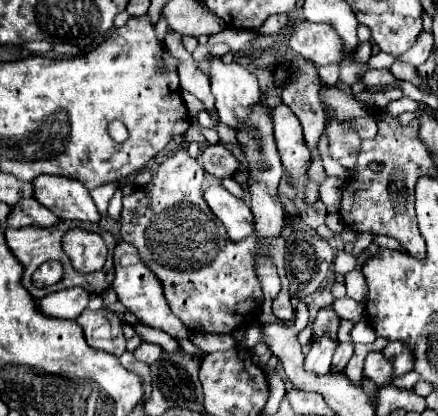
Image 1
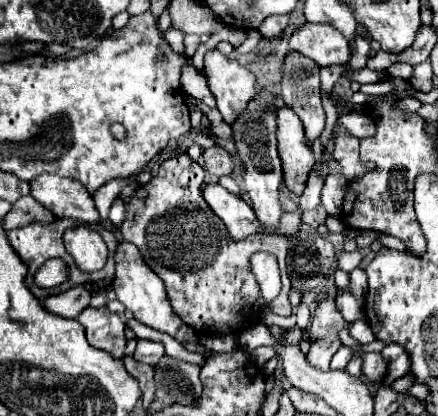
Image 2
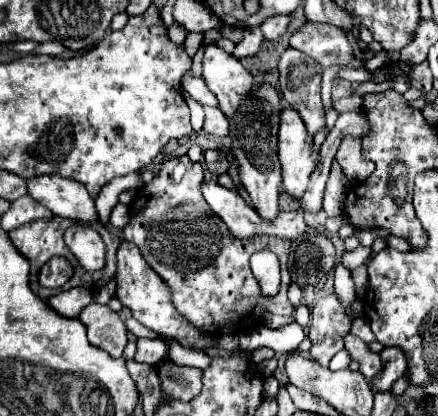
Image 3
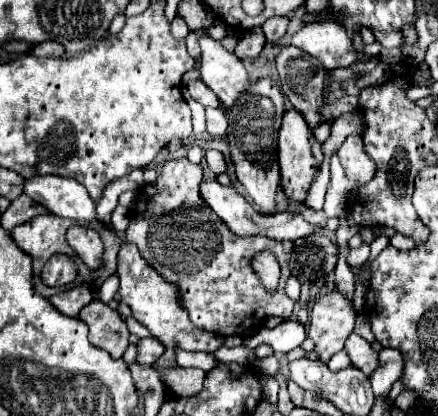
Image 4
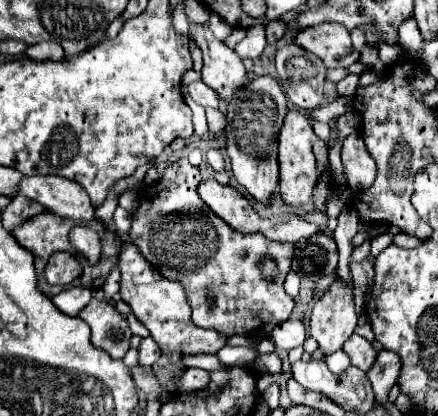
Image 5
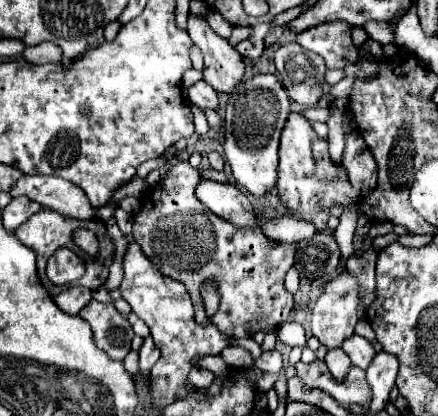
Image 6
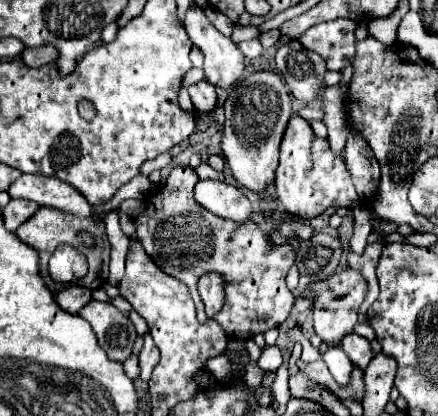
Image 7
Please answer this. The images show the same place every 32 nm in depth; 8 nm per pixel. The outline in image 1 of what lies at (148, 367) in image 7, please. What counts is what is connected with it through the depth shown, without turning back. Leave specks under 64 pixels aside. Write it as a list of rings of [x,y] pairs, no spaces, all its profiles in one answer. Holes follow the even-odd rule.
[[[142,342],[142,344],[134,350],[134,358],[136,358],[136,360],[140,360],[140,362],[146,362],[146,364],[156,362],[160,356],[162,356],[162,348],[160,348],[158,344]]]

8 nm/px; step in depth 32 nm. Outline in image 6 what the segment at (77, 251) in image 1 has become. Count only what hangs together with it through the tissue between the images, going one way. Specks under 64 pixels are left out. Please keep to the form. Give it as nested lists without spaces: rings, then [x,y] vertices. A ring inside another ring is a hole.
[[[80,228],[80,230],[74,232],[74,238],[76,238],[76,244],[78,244],[82,250],[86,250],[86,252],[90,252],[90,254],[96,254],[96,252],[98,252],[98,240],[96,240],[96,234],[94,234],[94,232]]]

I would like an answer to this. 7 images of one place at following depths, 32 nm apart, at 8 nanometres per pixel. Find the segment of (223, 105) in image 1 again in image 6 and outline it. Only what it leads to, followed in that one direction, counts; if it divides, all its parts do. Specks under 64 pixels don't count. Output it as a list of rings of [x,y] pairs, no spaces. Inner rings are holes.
[[[188,14],[186,32],[204,54],[204,82],[218,92],[232,92],[244,78],[244,60],[236,46],[218,36],[200,16]]]

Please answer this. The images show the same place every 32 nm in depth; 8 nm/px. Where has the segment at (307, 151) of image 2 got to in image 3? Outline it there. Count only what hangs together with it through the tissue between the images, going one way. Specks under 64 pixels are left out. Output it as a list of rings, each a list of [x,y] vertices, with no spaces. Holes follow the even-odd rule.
[[[292,108],[282,110],[278,130],[278,158],[282,166],[284,190],[300,200],[308,188],[310,174],[320,162],[320,152],[314,142],[308,144],[308,130]]]

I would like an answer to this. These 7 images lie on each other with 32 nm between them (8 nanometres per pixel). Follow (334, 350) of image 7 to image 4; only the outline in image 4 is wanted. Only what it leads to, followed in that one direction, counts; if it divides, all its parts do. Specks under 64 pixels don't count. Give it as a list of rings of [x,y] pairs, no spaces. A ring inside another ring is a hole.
[[[344,350],[336,352],[336,354],[328,360],[328,368],[334,370],[334,372],[340,372],[340,370],[344,370],[344,368],[348,368],[348,366],[350,366],[350,360],[348,360],[348,354],[346,354]]]

